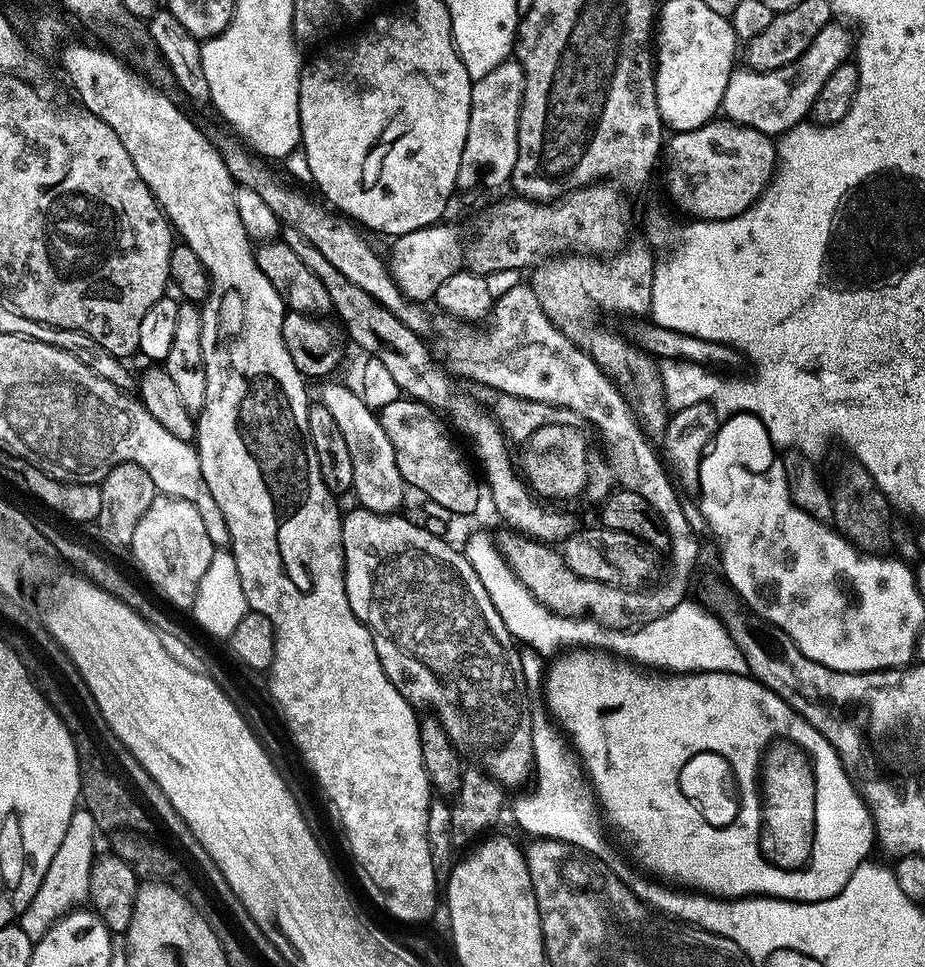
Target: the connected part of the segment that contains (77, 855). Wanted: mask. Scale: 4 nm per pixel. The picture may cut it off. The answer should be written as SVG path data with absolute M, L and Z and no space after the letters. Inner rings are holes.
M77 807L76 813L70 818L70 826L66 826L66 834L62 837L62 842L58 845L58 851L55 852L54 858L50 861L50 866L46 869L46 878L42 878L42 886L40 892L34 894L32 899L32 907L28 908L18 917L18 926L26 934L26 938L30 938L34 942L41 940L42 937L49 935L50 920L48 924L48 916L55 917L57 915L56 908L67 909L68 896L76 896L82 890L87 889L90 882L91 868L97 859L96 840L98 841L98 829L94 818L88 813L87 808Z

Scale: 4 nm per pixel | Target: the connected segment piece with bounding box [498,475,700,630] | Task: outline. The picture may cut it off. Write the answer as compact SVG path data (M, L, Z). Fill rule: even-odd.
M670 475L667 480L664 480L664 484L660 484L660 488L656 488L656 492L652 492L652 496L648 496L646 500L662 518L670 534L670 548L666 552L668 573L661 578L660 588L654 589L653 592L617 588L614 585L579 577L574 570L568 568L561 553L555 547L512 530L505 531L505 536L499 537L498 547L508 559L508 565L512 567L518 579L534 594L540 604L546 605L552 612L573 618L592 616L588 618L604 628L617 630L637 628L641 624L652 622L654 618L662 618L662 614L670 614L674 606L678 606L686 599L689 595L688 583L692 580L692 571L695 570L696 559L700 556L700 544L696 541L699 539L694 535L690 522L686 522L684 500L676 493L675 486L673 477Z

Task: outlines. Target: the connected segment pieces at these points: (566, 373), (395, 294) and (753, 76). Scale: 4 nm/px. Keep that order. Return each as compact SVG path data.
M531 283L516 284L501 296L499 293L487 324L488 332L467 332L464 326L449 330L452 353L446 359L446 367L453 377L465 376L480 384L488 380L497 393L575 410L594 423L599 435L606 438L609 461L618 457L640 458L642 452L646 454L653 446L616 384L546 317Z
M232 148L229 152L225 151L223 157L232 179L236 181L237 185L262 194L266 206L270 206L270 210L274 210L274 214L281 223L289 228L297 228L310 243L318 246L318 250L322 250L322 254L333 263L334 268L338 270L338 274L346 274L346 278L350 278L350 282L354 282L354 286L362 286L362 290L366 290L366 294L370 294L370 298L374 298L379 304L386 306L386 310L390 310L390 314L394 314L394 318L398 318L398 322L402 322L402 326L410 326L410 330L428 334L428 331L432 328L432 320L424 313L425 305L415 300L409 300L400 291L385 257L383 260L359 236L355 225L346 220L340 222L330 218L328 213L308 204L300 195L292 194L280 185L270 181L267 174L258 165L248 160L238 149Z
M833 22L818 30L818 38L794 62L769 72L755 72L747 66L737 67L726 86L722 112L734 124L753 128L773 138L796 127L811 113L812 103L822 90L826 78L853 55L854 42L843 23Z

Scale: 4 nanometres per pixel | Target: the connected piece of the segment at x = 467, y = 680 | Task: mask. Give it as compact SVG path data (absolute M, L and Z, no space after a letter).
M359 506L353 509L342 516L344 581L350 610L372 631L386 678L407 700L429 704L457 749L473 752L483 765L496 746L494 732L486 728L486 720L492 720L492 714L512 714L510 710L526 707L526 702L516 702L514 692L504 692L508 688L504 682L504 659L510 644L500 634L506 633L506 622L498 618L490 594L478 582L474 566L470 566L459 547L451 548L445 537L435 537L423 523L415 524L401 514L371 512Z

